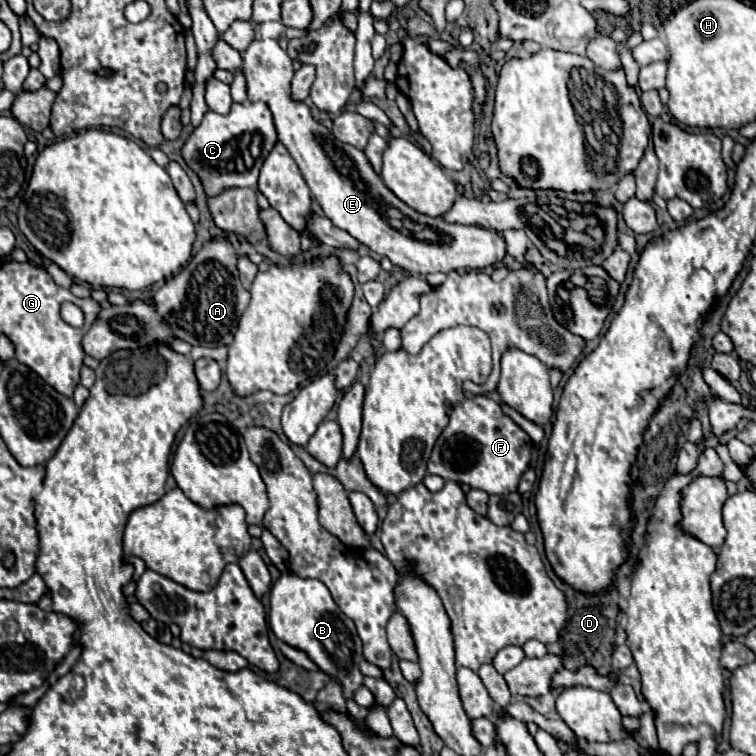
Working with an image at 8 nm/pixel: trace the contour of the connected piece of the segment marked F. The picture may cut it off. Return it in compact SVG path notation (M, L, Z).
M476 395L458 405L452 405L450 423L434 445L428 471L440 475L446 481L482 489L488 495L506 495L516 491L522 473L528 469L530 453L530 437L526 437L526 433L508 415L502 413L496 401L486 395Z

